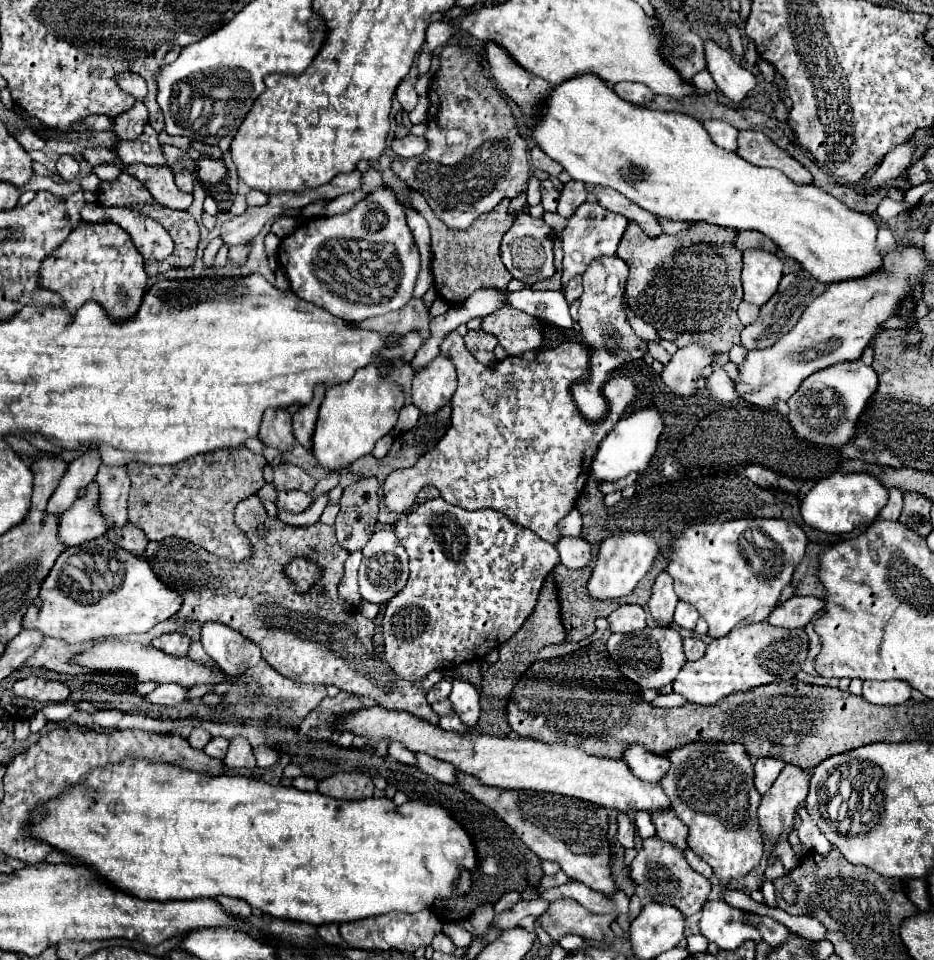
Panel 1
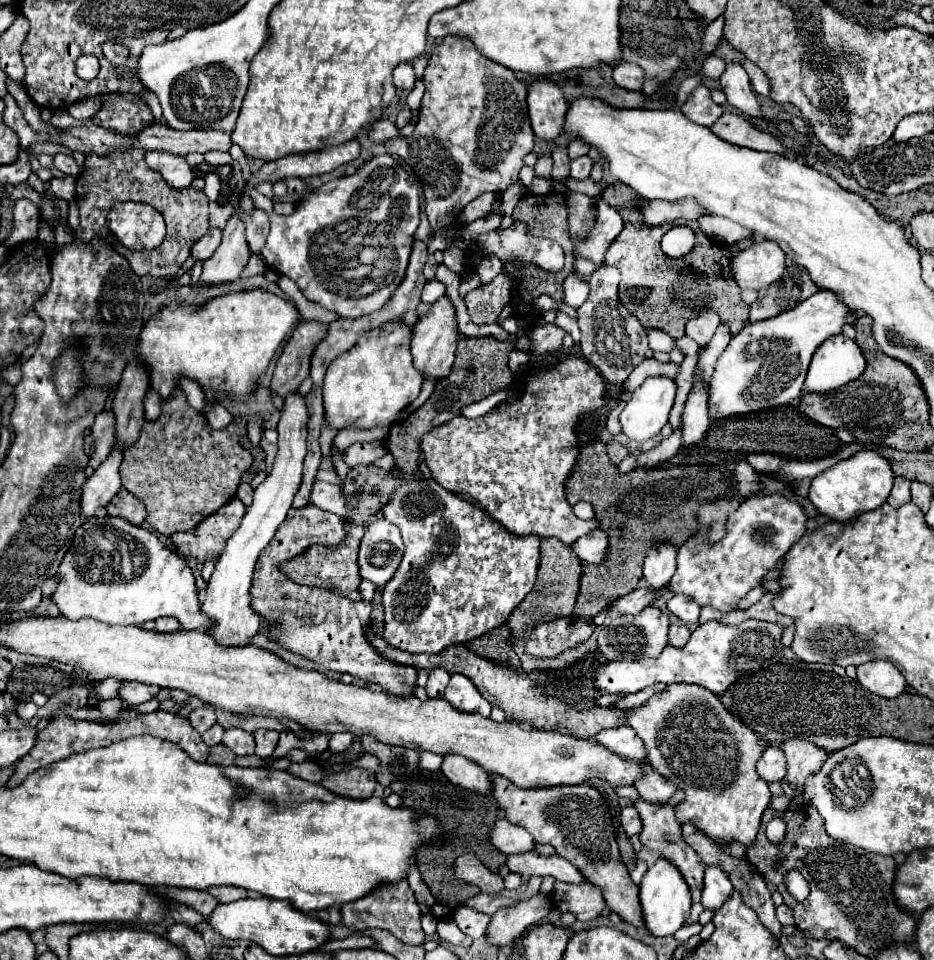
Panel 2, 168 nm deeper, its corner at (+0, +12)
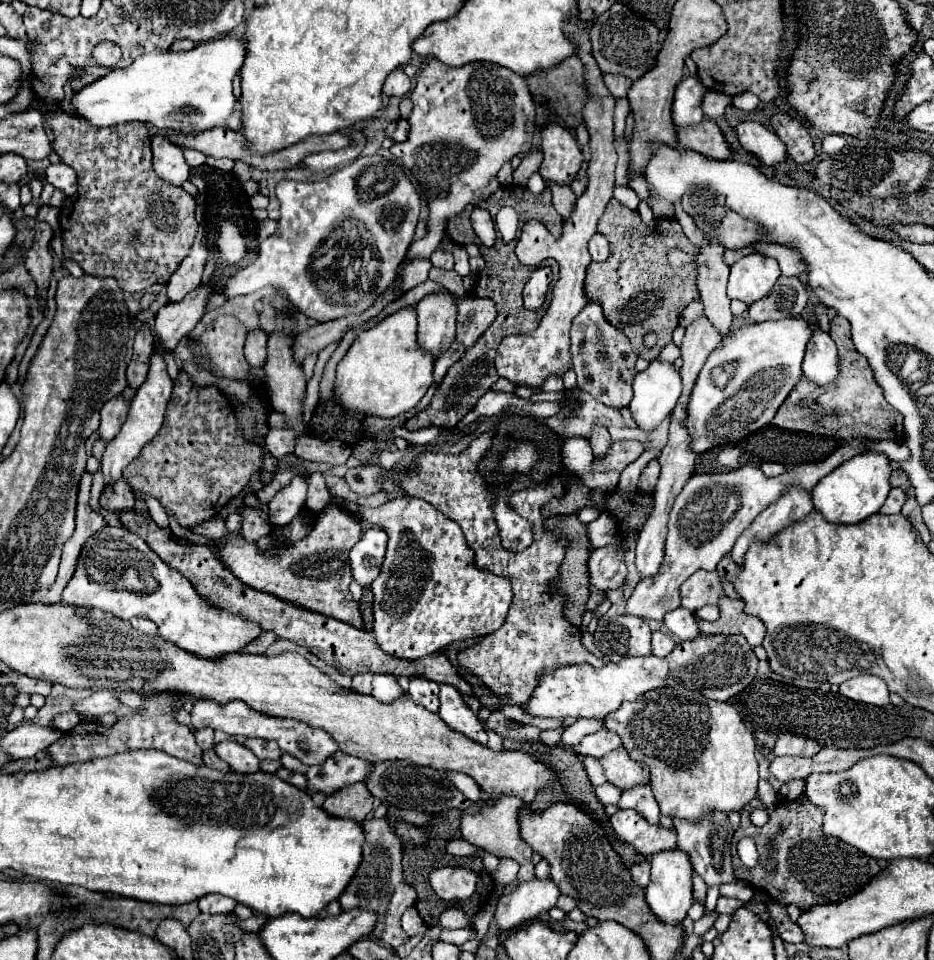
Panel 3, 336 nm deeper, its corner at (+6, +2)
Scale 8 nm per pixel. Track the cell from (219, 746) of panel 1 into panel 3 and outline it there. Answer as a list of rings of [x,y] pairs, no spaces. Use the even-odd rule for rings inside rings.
[[[211,728],[195,730],[195,740],[201,750],[211,750],[213,748],[213,730]]]

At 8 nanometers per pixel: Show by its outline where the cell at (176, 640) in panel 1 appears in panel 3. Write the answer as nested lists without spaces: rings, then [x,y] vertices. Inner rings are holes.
[[[137,618],[137,620],[131,620],[131,626],[137,630],[137,632],[143,632],[143,634],[157,634],[157,624],[153,624],[151,620],[147,618]]]

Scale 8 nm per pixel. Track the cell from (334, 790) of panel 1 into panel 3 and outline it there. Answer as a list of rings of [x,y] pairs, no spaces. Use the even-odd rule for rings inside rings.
[[[355,782],[327,796],[323,808],[325,812],[337,818],[349,818],[361,822],[373,808],[373,796],[363,782]]]

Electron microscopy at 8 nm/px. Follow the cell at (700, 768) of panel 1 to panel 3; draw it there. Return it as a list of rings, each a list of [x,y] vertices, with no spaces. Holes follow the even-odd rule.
[[[659,688],[647,696],[639,696],[635,702],[621,704],[607,716],[607,728],[619,734],[623,746],[629,752],[627,754],[623,748],[621,752],[611,752],[609,756],[601,758],[607,780],[619,790],[631,790],[635,786],[651,786],[651,772],[653,794],[663,816],[701,822],[703,816],[711,816],[713,812],[741,812],[745,806],[749,806],[751,800],[757,798],[759,764],[755,760],[755,740],[753,734],[745,728],[735,706],[729,702],[713,702],[687,688]],[[629,756],[647,764],[649,770],[639,768],[639,764]]]

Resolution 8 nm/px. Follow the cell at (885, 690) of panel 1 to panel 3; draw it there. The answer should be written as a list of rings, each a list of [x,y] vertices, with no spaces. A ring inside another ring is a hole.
[[[861,674],[855,676],[839,686],[839,694],[873,706],[887,706],[889,704],[889,688],[883,678],[875,674]]]

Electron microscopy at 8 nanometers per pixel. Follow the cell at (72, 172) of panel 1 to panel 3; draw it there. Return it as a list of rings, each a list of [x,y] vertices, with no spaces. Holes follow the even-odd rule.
[[[51,164],[45,170],[45,176],[47,176],[47,182],[51,182],[55,188],[63,190],[67,196],[77,192],[77,176],[75,176],[73,168],[69,168],[65,164]]]

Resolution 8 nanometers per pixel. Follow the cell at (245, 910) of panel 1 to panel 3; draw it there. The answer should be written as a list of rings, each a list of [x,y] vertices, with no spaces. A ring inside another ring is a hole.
[[[207,894],[199,900],[199,908],[205,914],[229,914],[233,912],[237,902],[233,898],[221,896],[221,894]]]

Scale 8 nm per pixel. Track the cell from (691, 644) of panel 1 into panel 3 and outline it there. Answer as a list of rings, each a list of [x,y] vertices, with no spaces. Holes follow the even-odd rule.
[[[653,632],[653,654],[657,657],[666,657],[675,647],[675,640],[669,634],[663,632]]]

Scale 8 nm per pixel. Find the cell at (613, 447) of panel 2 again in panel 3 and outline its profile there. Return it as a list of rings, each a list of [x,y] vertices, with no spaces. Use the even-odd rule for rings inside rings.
[[[595,426],[595,428],[593,428],[593,434],[591,434],[589,442],[591,442],[593,454],[595,454],[597,458],[605,456],[605,454],[609,452],[611,444],[613,444],[613,442],[611,442],[611,438],[609,438],[609,432],[607,432],[607,428],[603,428],[603,426]]]

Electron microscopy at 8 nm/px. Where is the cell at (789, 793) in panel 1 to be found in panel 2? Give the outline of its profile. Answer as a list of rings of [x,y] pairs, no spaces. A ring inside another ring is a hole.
[[[789,738],[781,744],[781,750],[787,756],[787,776],[785,780],[791,782],[793,788],[803,788],[803,780],[817,772],[823,762],[829,758],[829,752],[825,752],[823,748],[815,746],[809,740],[801,740],[801,738]]]

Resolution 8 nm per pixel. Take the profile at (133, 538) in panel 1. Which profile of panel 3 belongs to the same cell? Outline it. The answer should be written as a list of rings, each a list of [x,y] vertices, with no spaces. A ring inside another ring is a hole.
[[[123,480],[115,482],[113,486],[107,486],[107,488],[103,490],[99,502],[101,502],[101,506],[103,506],[105,510],[111,510],[111,512],[115,512],[115,514],[135,508],[133,490],[131,490],[129,484],[125,484]]]

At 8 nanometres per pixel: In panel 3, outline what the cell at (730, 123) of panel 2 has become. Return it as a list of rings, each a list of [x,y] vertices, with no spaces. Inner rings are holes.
[[[703,120],[701,124],[689,126],[689,128],[677,128],[679,146],[697,150],[709,158],[725,160],[733,158],[733,150],[721,132],[721,128],[713,120]]]

